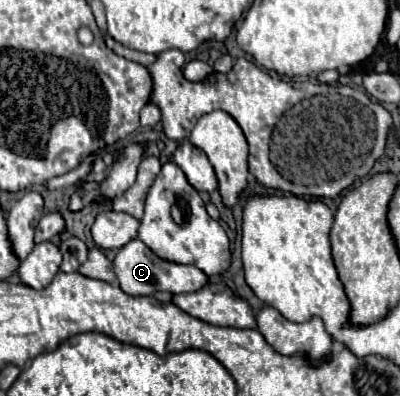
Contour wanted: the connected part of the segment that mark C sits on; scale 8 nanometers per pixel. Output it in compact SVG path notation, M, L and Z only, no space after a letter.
M133 239L119 249L113 261L113 271L127 295L153 295L155 291L169 291L177 295L197 291L199 287L203 287L203 283L207 283L207 275L203 275L203 271L193 265L181 265L157 257L141 239Z

